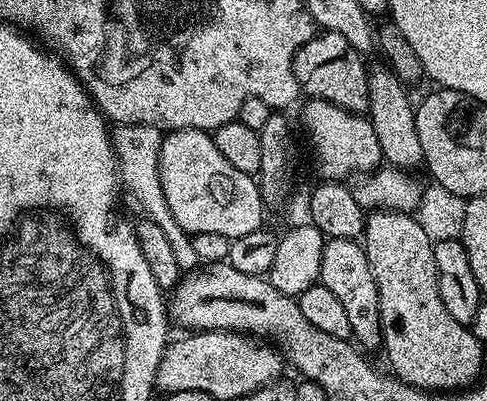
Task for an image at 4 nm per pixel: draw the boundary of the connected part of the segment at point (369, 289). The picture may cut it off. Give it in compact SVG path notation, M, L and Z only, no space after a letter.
M339 238L327 241L324 256L320 260L320 285L339 298L348 316L348 324L352 324L353 337L363 347L377 347L382 336L380 296L376 292L376 276L372 276L370 261L361 241Z

